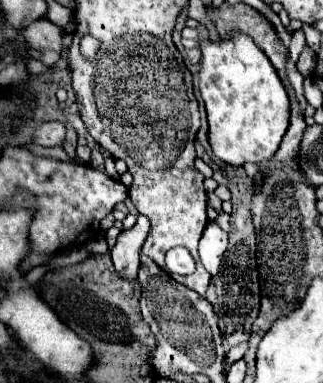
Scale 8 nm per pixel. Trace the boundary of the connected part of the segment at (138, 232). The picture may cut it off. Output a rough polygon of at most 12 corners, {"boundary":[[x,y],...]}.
{"boundary":[[144,215],[122,231],[110,251],[124,281],[136,281],[150,221]]}

